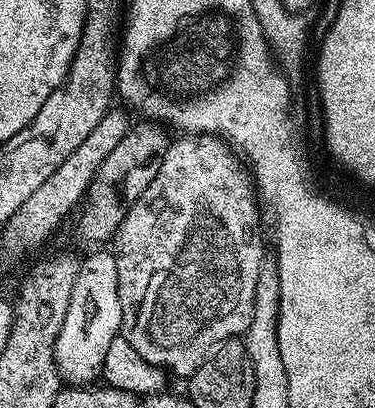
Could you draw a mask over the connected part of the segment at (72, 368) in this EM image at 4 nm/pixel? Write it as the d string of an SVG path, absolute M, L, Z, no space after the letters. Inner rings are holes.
M114 252L95 253L92 257L83 257L79 266L79 274L73 287L73 295L69 299L69 307L65 311L65 319L61 331L55 340L55 365L59 368L59 376L67 383L91 383L103 371L105 351L109 351L109 343L120 336L123 327L121 315L121 299L117 295L117 263Z

